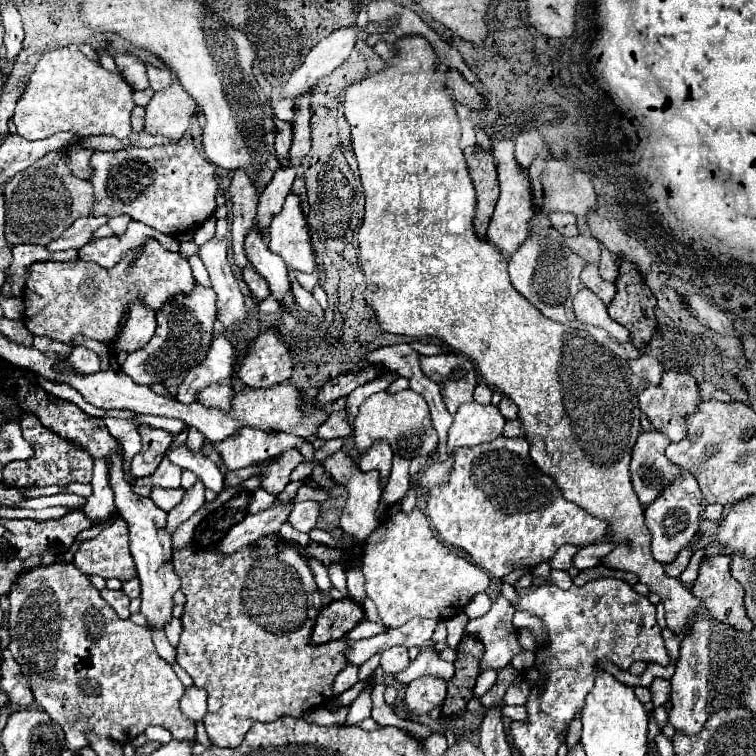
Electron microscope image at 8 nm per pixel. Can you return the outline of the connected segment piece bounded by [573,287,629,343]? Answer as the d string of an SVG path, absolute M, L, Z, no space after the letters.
M581 287L581 291L573 299L573 307L575 307L575 315L581 323L589 323L589 325L605 329L619 343L629 341L629 331L609 317L607 305L595 293L591 293L587 287Z

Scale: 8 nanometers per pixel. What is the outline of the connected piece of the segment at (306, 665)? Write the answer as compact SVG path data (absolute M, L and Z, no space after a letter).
M263 535L259 541L255 541L247 547L241 547L239 551L235 551L231 555L219 555L217 547L207 547L207 549L197 549L197 551L189 551L189 547L195 547L193 539L185 547L173 551L173 567L181 579L181 591L187 599L185 611L181 617L183 631L181 631L181 641L177 645L177 663L191 675L191 679L197 687L203 687L207 691L207 715L203 717L203 723L205 723L205 729L207 729L211 743L217 747L237 747L243 741L249 727L257 721L267 723L267 721L275 721L285 715L303 717L307 711L325 705L333 697L331 685L333 685L335 677L347 667L347 657L343 655L343 651L345 651L345 647L351 647L351 641L341 637L337 641L329 641L329 643L323 643L317 647L311 645L311 631L313 631L315 619L317 619L319 611L323 611L325 603L323 603L323 595L315 583L315 577L313 577L307 561L297 553L297 549L295 547L279 547L279 535Z

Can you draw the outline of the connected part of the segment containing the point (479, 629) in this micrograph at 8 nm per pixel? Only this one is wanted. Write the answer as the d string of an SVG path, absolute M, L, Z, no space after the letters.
M499 597L499 599L493 603L493 607L491 607L491 611L489 611L487 615L483 615L483 617L479 617L479 619L471 619L471 621L467 623L465 633L467 633L467 635L473 635L473 637L477 637L477 639L481 639L483 645L485 645L485 655L483 655L483 659L481 659L481 669L495 669L495 671L499 671L499 669L503 669L517 653L523 651L521 645L519 645L519 641L517 641L517 629L515 629L513 623L511 623L513 613L515 613L515 607L511 607L511 603L507 603L507 599Z

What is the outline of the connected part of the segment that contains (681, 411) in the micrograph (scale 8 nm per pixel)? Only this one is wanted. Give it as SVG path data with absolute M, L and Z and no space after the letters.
M665 369L659 385L651 385L647 381L639 381L637 399L639 399L641 411L647 413L651 425L657 431L663 431L671 441L681 441L687 435L685 417L693 415L699 409L699 403L701 403L701 395L699 395L695 377L685 373L685 371L677 371L677 369Z

